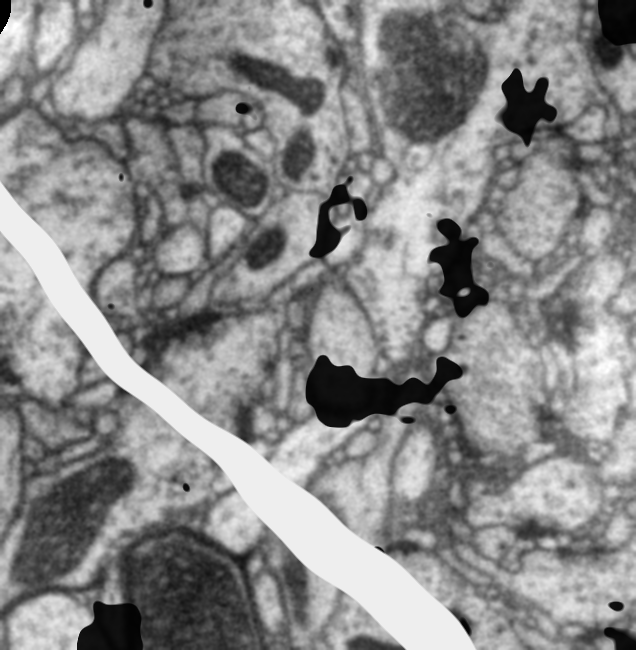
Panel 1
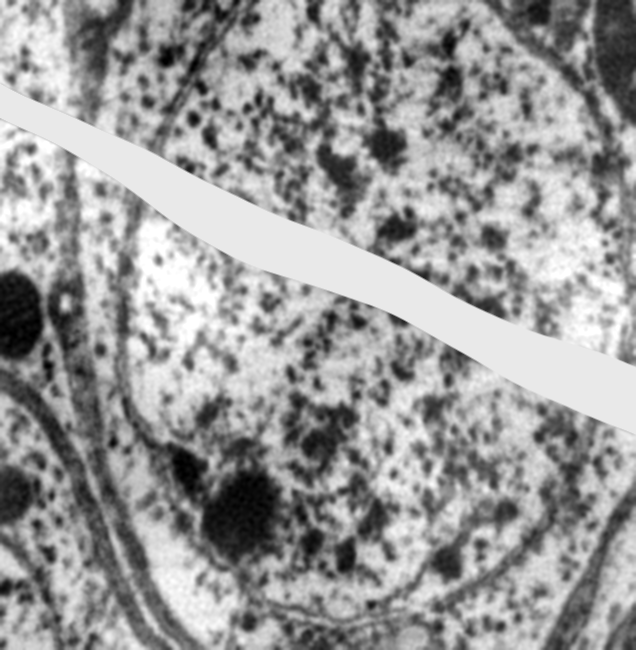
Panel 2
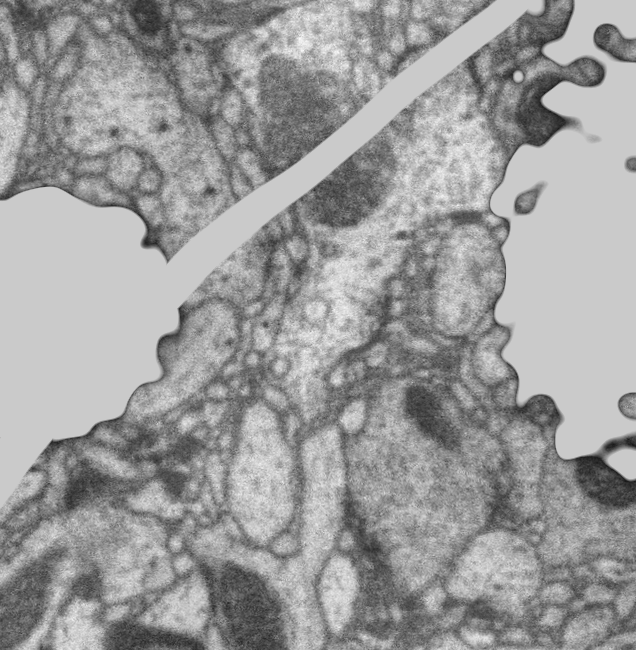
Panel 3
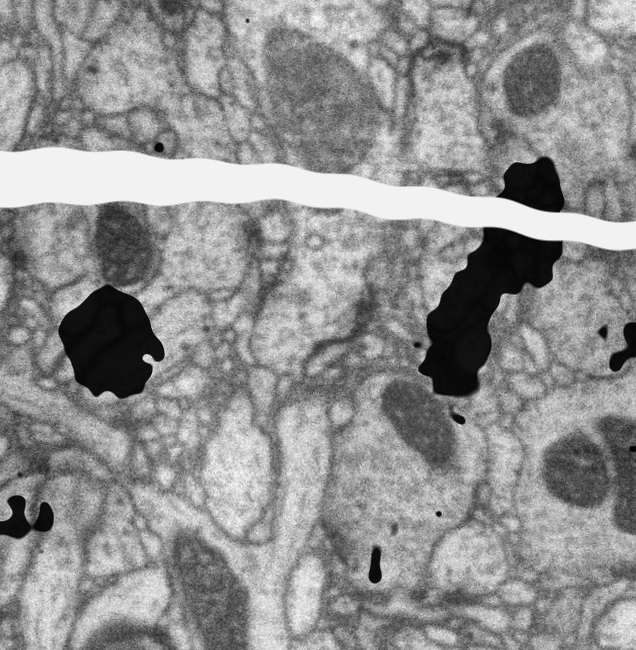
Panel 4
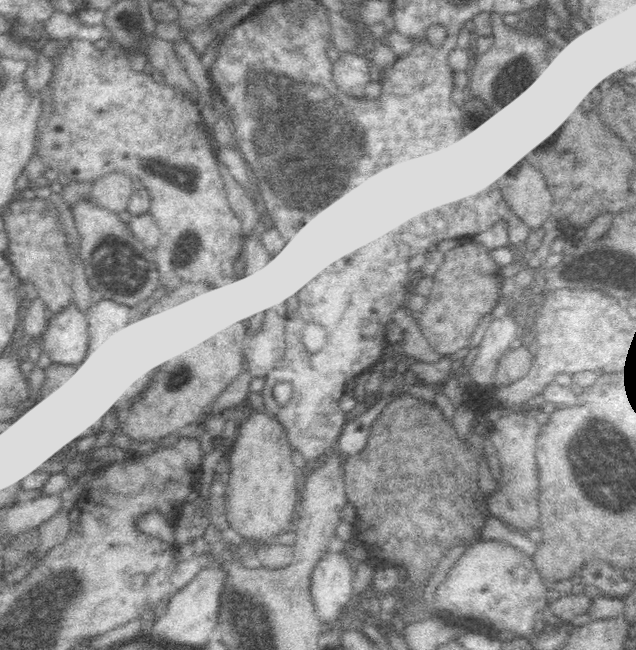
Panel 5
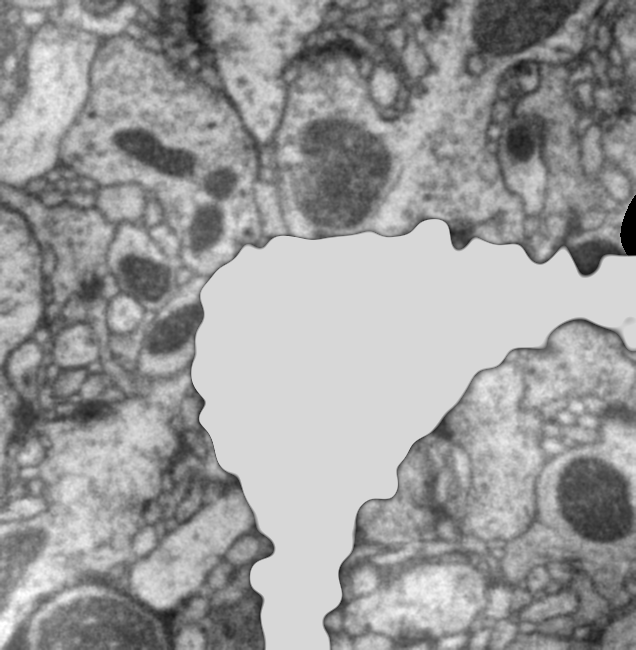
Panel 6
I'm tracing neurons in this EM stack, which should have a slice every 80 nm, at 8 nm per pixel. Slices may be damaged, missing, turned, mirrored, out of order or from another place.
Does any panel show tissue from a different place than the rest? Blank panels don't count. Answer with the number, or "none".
2

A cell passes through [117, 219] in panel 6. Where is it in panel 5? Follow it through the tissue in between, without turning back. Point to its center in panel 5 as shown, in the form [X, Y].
[111, 192]

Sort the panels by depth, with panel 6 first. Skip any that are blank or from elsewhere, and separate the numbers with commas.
6, 1, 5, 3, 4

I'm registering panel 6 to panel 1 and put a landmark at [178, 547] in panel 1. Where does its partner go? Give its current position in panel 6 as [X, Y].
[95, 612]

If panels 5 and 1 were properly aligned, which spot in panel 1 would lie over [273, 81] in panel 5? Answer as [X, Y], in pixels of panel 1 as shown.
[402, 12]

